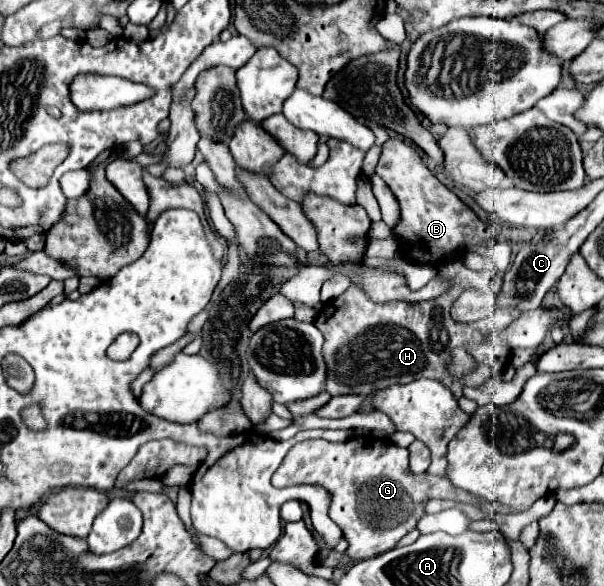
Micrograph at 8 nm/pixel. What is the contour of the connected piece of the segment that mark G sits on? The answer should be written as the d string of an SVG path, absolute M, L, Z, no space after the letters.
M355 435L343 443L331 443L331 441L303 441L297 443L285 457L279 471L273 475L273 486L285 487L309 483L309 485L321 485L331 493L331 507L329 517L341 527L343 537L349 541L349 549L345 555L351 561L365 561L371 557L377 557L385 551L391 551L401 537L405 537L411 529L417 527L419 519L425 513L425 503L429 499L451 499L457 503L469 503L479 509L487 509L493 515L511 515L517 513L513 507L491 503L483 497L477 497L469 491L453 487L449 479L435 479L431 475L415 475L409 471L409 451L391 443L389 439L377 439L373 435Z

